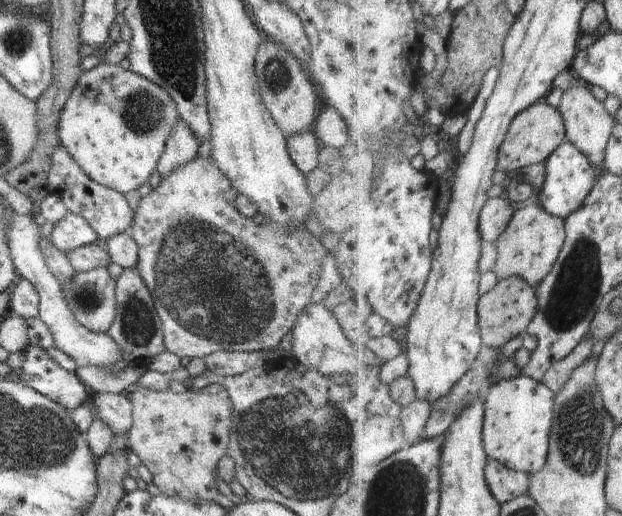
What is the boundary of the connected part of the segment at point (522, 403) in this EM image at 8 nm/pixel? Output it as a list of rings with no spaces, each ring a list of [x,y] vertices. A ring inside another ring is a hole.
[[[526,373],[495,383],[485,400],[484,439],[490,458],[529,475],[542,470],[550,458],[557,399],[546,382],[537,382]]]

